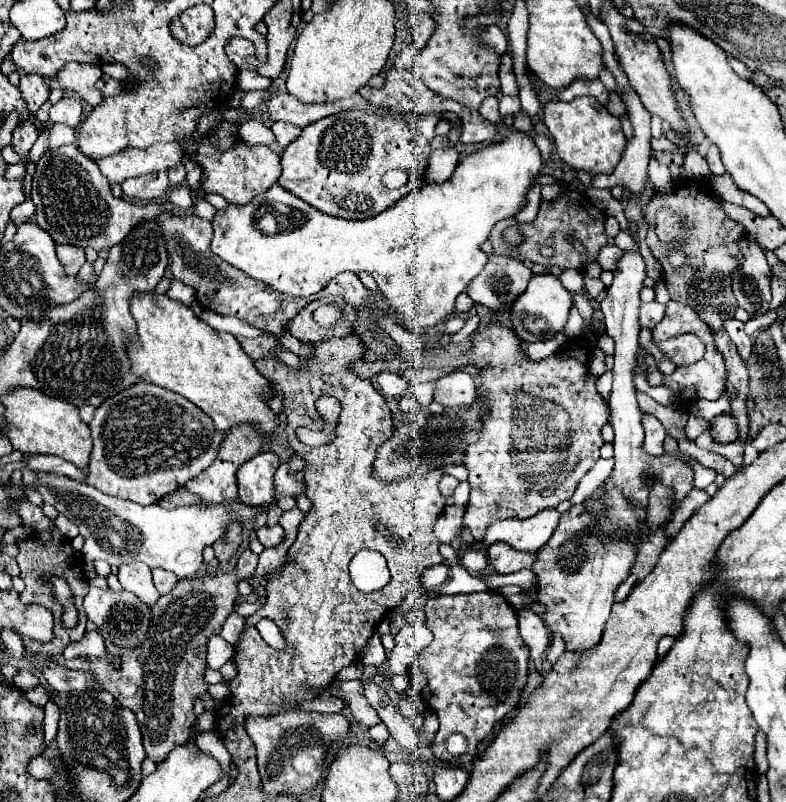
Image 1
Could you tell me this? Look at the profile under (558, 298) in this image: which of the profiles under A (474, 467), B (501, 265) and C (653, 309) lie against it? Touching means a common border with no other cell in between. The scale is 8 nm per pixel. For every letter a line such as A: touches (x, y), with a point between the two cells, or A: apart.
A: touches (516, 334)
B: touches (518, 294)
C: apart

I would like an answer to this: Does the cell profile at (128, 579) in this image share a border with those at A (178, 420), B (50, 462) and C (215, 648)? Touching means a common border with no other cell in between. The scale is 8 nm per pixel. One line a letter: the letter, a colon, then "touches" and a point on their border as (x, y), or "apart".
A: apart
B: apart
C: apart

